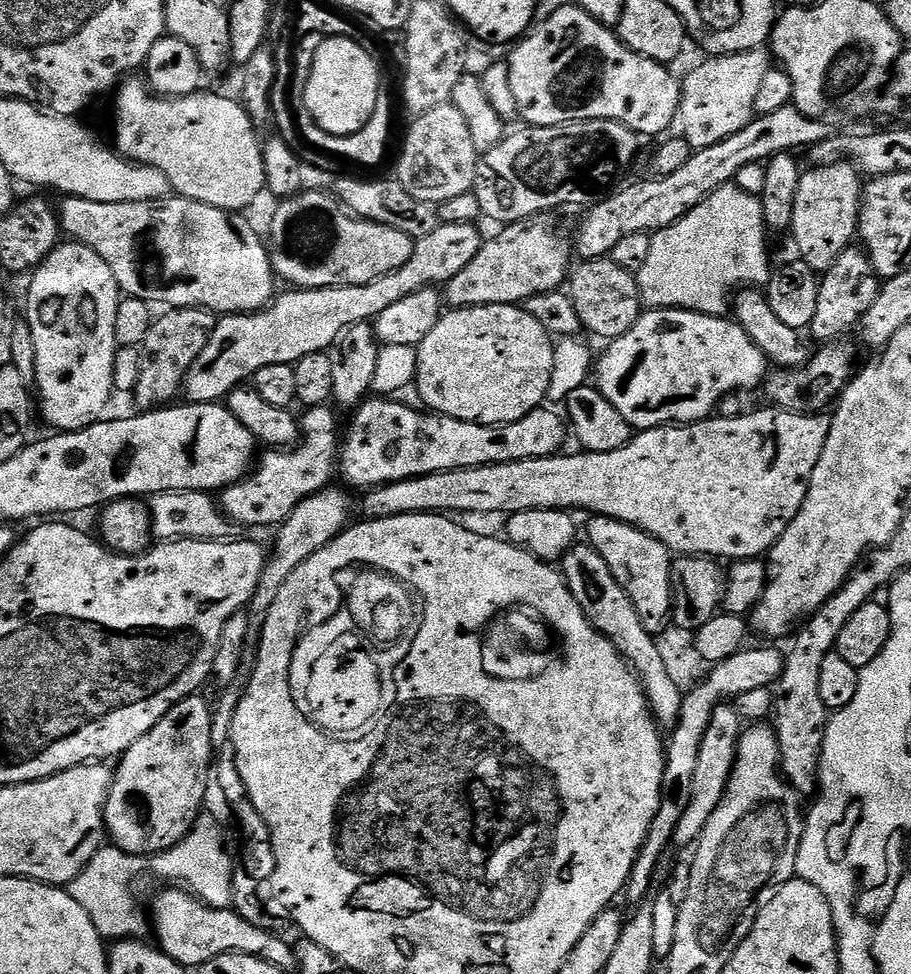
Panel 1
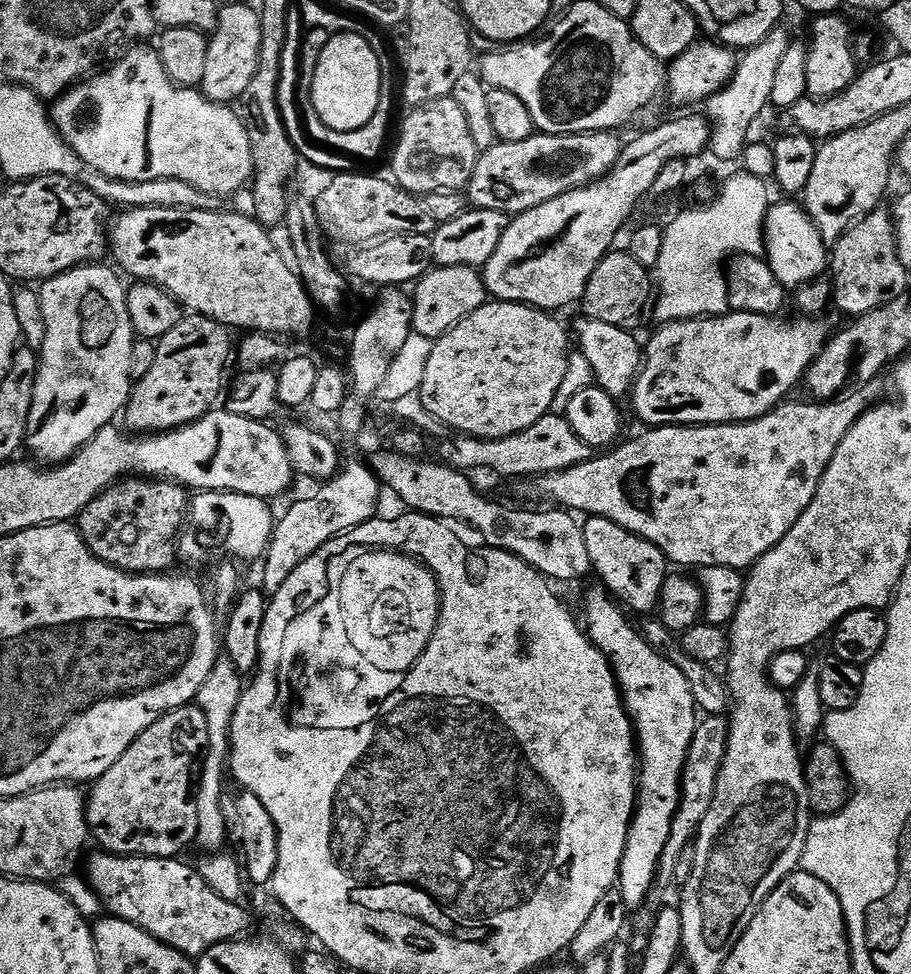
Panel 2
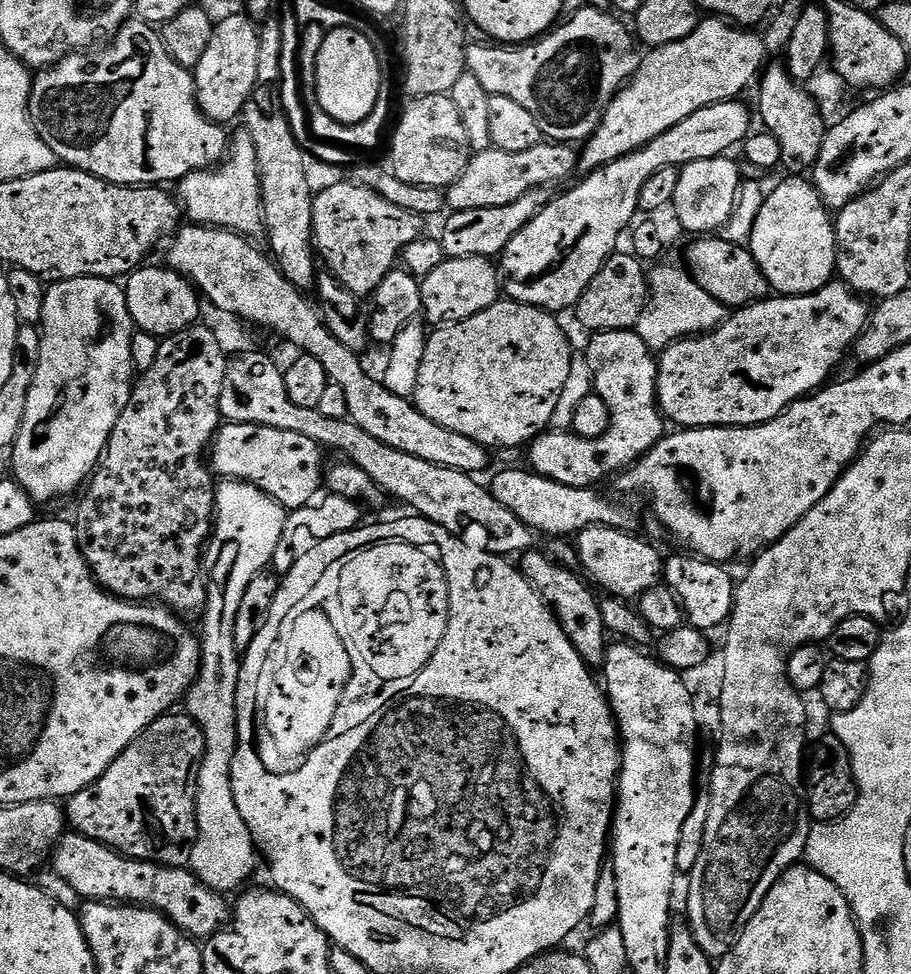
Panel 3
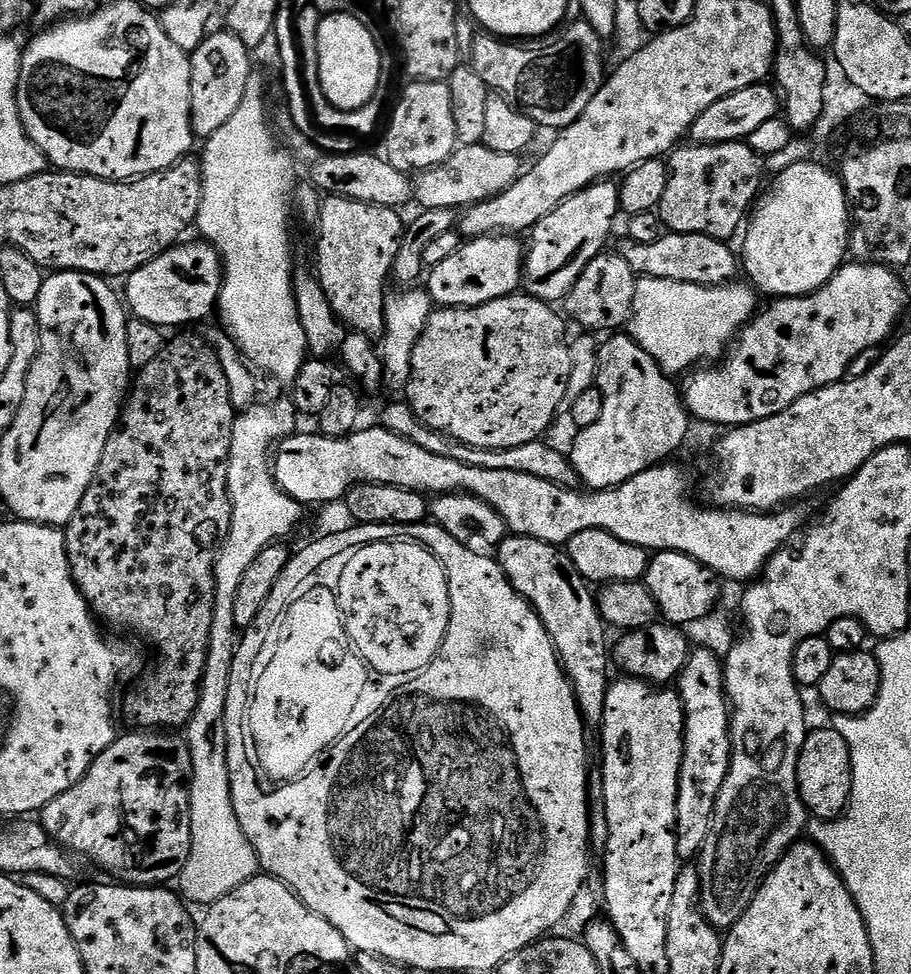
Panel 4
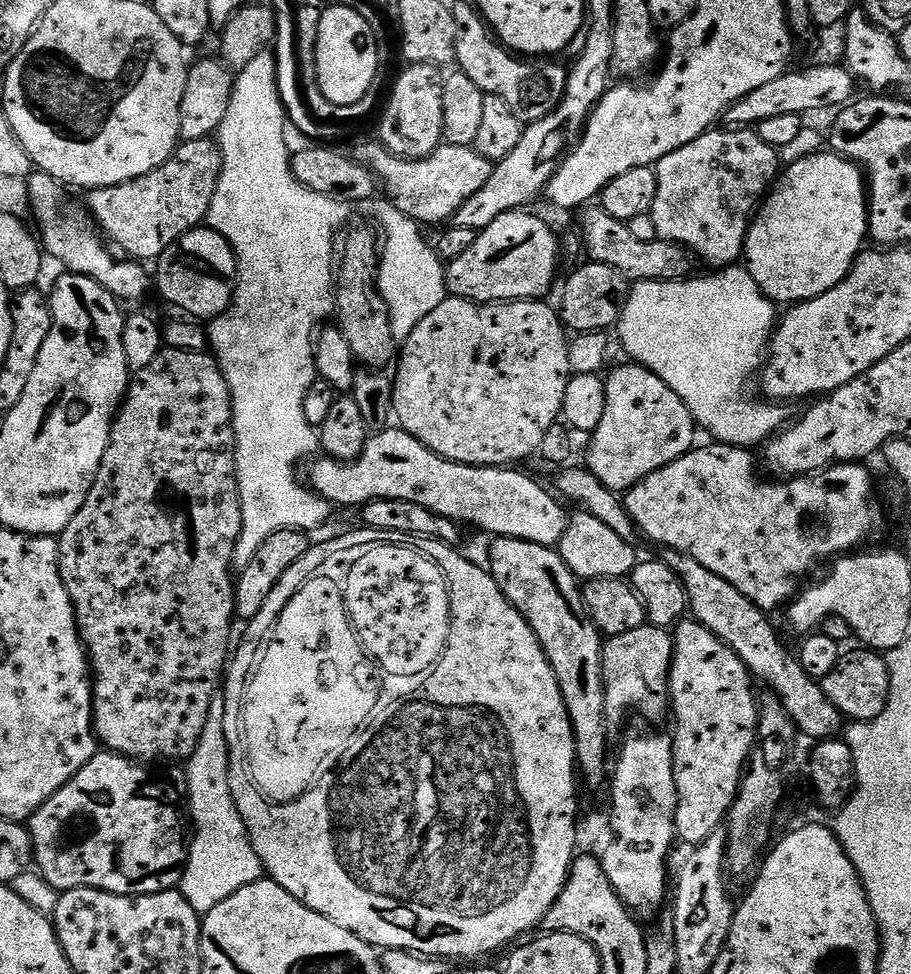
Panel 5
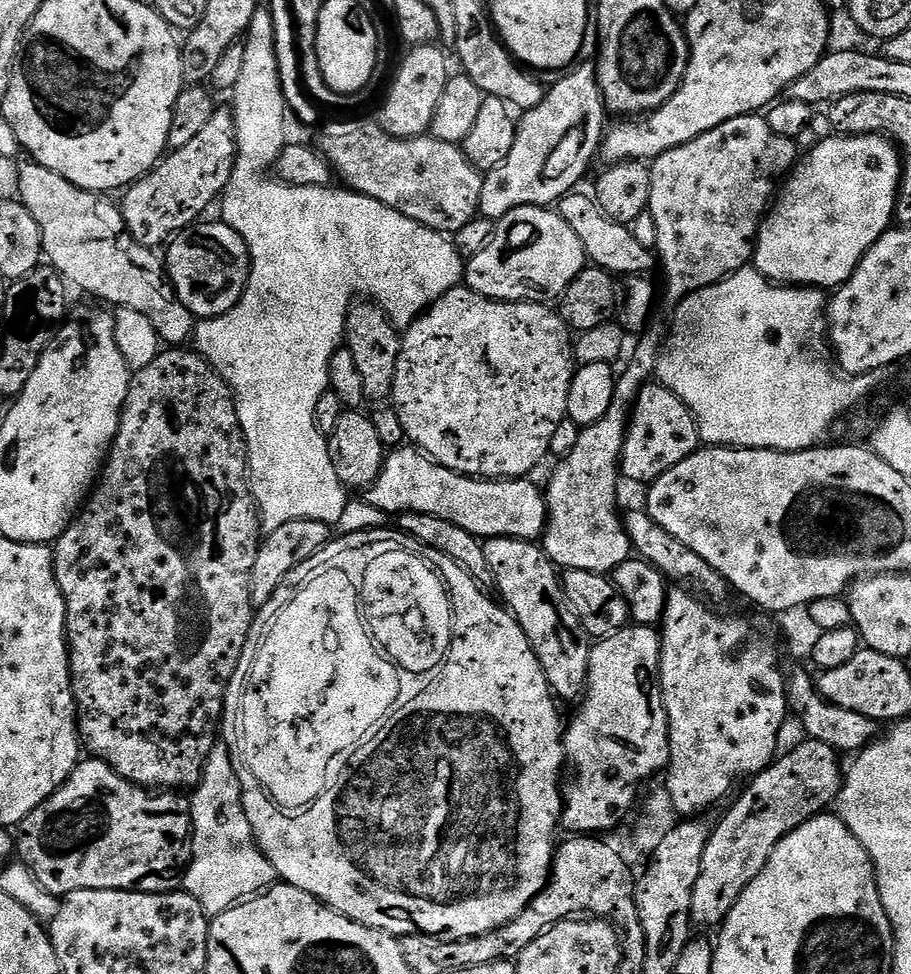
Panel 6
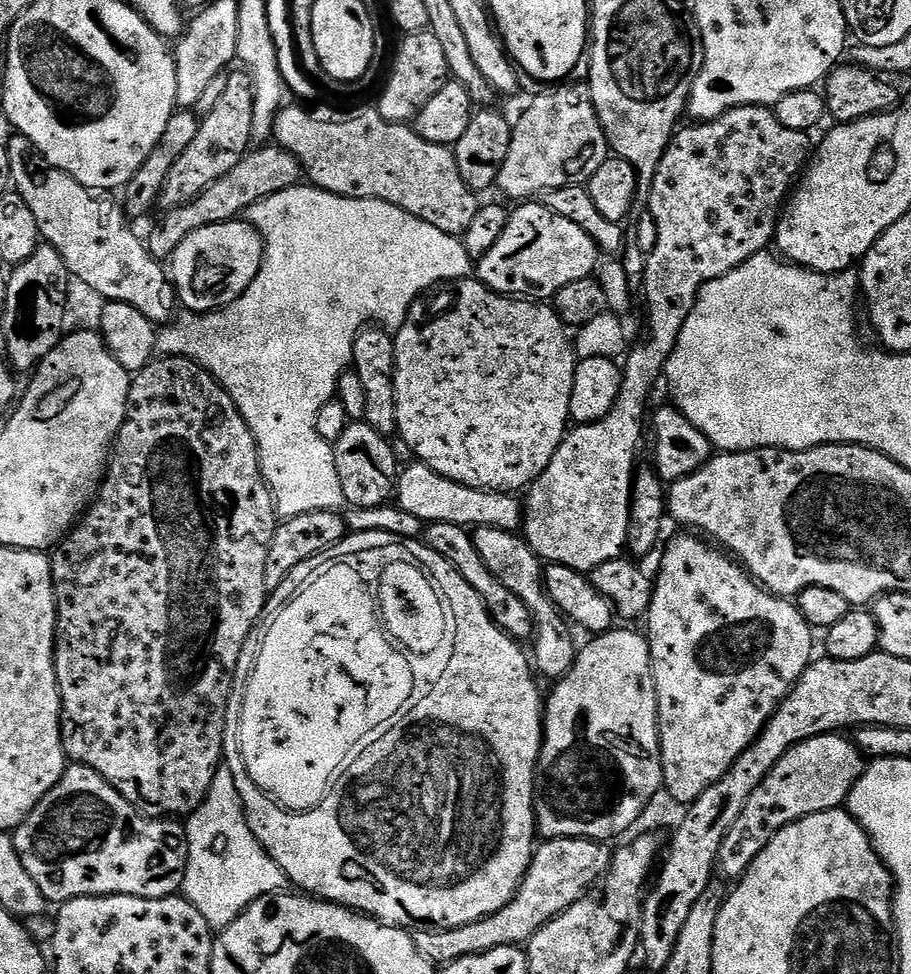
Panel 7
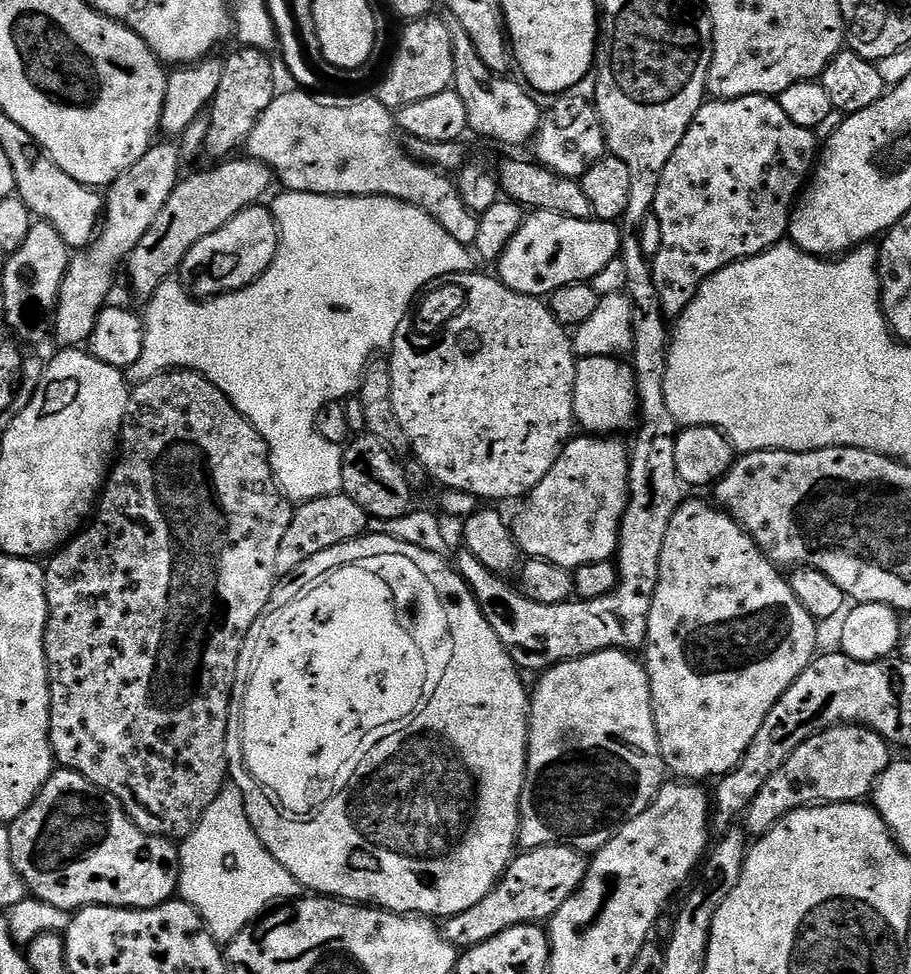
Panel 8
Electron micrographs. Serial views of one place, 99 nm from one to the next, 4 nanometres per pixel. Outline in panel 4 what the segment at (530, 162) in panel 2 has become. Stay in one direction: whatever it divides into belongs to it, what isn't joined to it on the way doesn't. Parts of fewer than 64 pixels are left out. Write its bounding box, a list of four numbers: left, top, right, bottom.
[414,144,522,210]

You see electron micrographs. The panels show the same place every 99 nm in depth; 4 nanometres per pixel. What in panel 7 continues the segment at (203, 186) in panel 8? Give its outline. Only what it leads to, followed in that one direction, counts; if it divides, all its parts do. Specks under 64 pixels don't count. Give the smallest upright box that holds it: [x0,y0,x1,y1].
[146,146,305,262]

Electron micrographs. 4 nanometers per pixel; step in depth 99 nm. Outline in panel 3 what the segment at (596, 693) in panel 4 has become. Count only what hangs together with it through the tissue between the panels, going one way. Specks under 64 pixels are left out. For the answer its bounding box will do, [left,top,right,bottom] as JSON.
[522,550,606,666]

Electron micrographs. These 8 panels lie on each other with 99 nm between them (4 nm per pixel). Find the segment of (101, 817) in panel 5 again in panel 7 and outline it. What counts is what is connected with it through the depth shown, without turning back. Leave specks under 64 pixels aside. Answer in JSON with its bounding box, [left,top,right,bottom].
[14,763,188,905]

